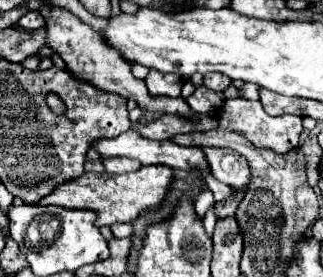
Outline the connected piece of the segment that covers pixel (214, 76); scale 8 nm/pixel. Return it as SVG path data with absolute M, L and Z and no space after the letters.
M208 73L208 75L204 75L204 83L202 85L212 89L212 91L224 91L230 83L232 83L232 79L224 77L222 73Z

